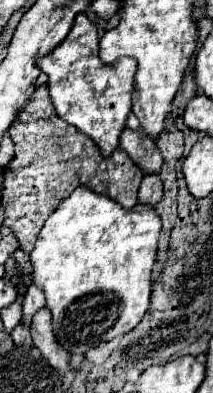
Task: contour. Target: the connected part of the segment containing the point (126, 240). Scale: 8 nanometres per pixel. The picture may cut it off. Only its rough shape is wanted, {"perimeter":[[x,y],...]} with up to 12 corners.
{"perimeter":[[78,187],[30,253],[84,355],[150,305],[160,219]]}

